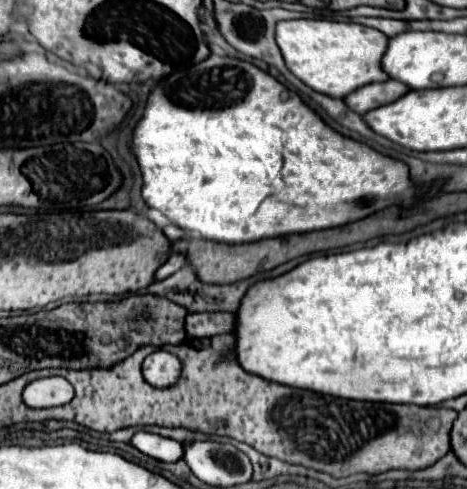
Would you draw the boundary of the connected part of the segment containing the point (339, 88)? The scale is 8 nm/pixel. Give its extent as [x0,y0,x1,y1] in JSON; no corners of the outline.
[275,20,387,98]

